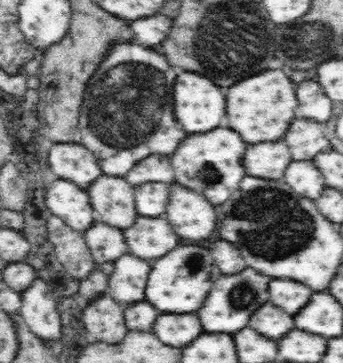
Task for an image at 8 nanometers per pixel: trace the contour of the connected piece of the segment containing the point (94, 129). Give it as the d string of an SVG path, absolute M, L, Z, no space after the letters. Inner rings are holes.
M120 38L114 41L109 41L108 45L104 46L104 52L101 56L101 59L98 61L96 65L96 70L92 72L92 76L90 76L90 80L86 82L84 88L84 96L82 97L82 106L80 110L80 120L78 120L78 128L80 128L80 134L82 134L82 144L86 146L86 148L90 148L90 150L94 150L94 154L96 154L96 158L100 160L100 167L104 170L104 175L110 174L110 176L126 176L126 172L130 170L130 168L134 168L135 164L138 164L140 161L144 160L144 158L148 158L148 156L152 155L162 155L162 156L172 156L176 153L176 148L182 144L182 140L186 140L186 136L188 136L188 132L186 130L182 130L180 128L180 124L178 124L178 120L174 118L174 106L176 106L176 100L174 100L174 86L176 86L176 78L178 78L178 72L174 70L174 66L170 66L168 64L169 57L164 54L161 55L158 52L155 52L154 49L149 49L148 47L142 47L135 40L126 41L126 39ZM96 142L98 144L104 144L104 146L112 146L112 148L116 148L118 152L110 152L108 148L102 148L102 150L98 150L96 152Z

